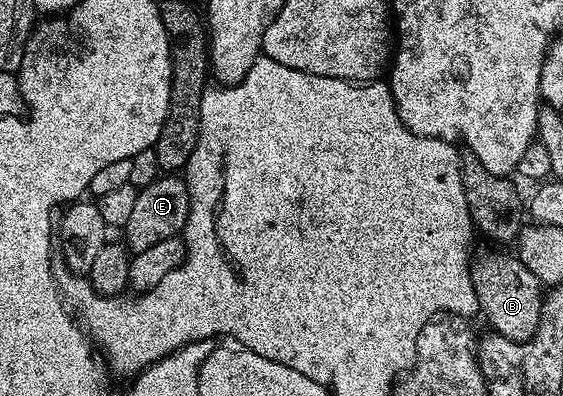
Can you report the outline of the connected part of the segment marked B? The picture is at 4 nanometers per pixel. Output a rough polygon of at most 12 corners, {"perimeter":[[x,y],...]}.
{"perimeter":[[512,253],[472,259],[492,333],[535,336],[543,284]]}

